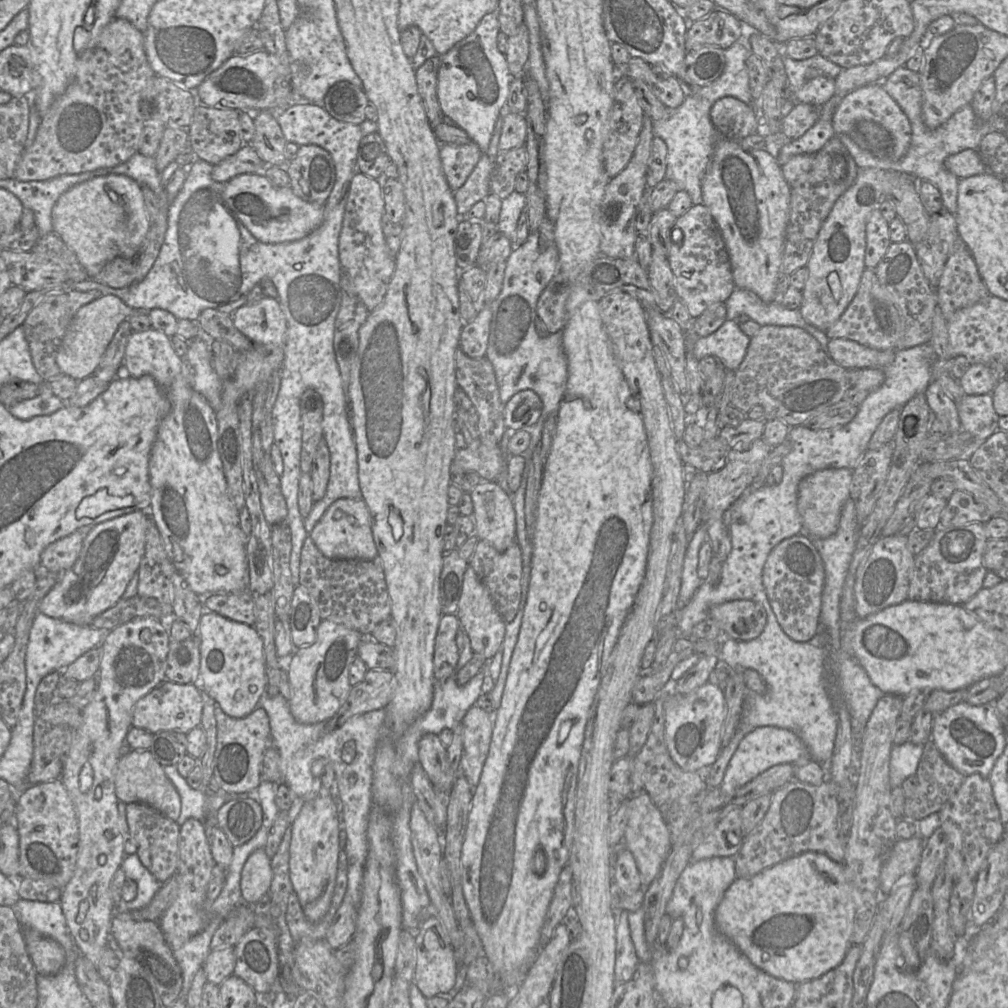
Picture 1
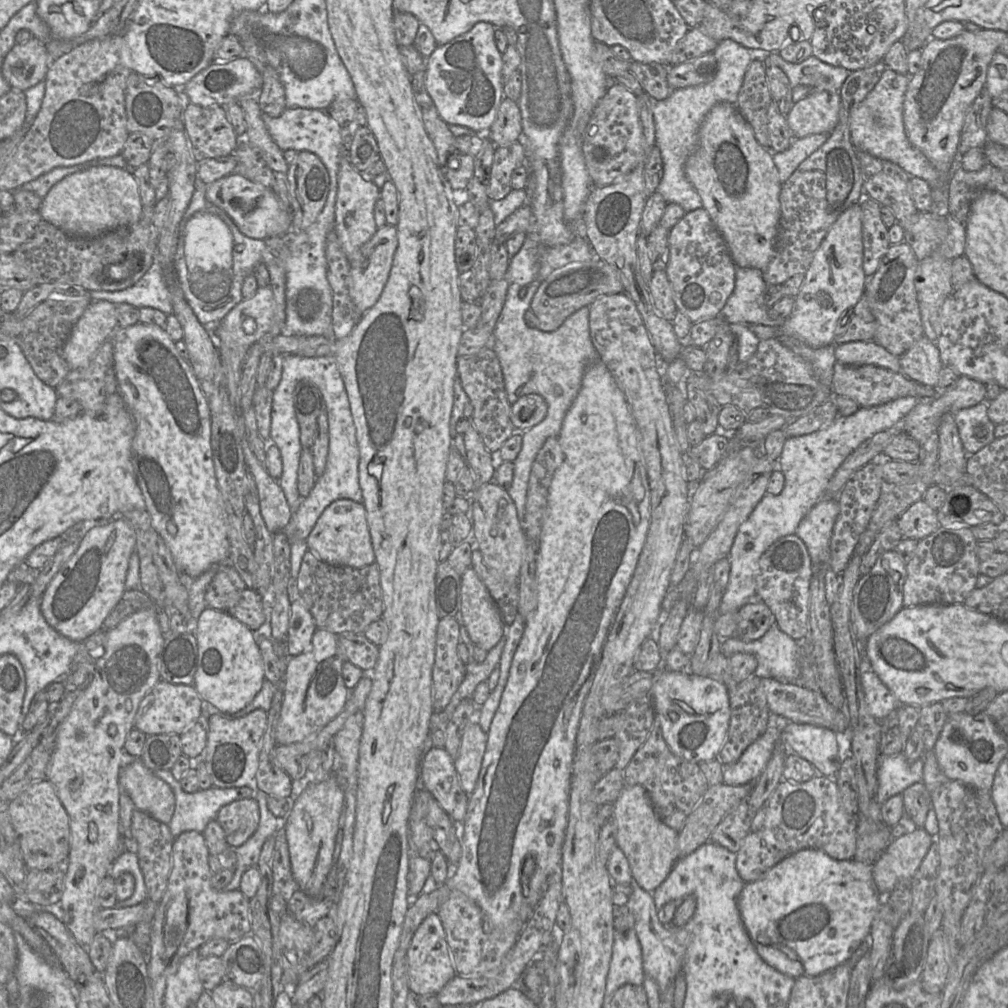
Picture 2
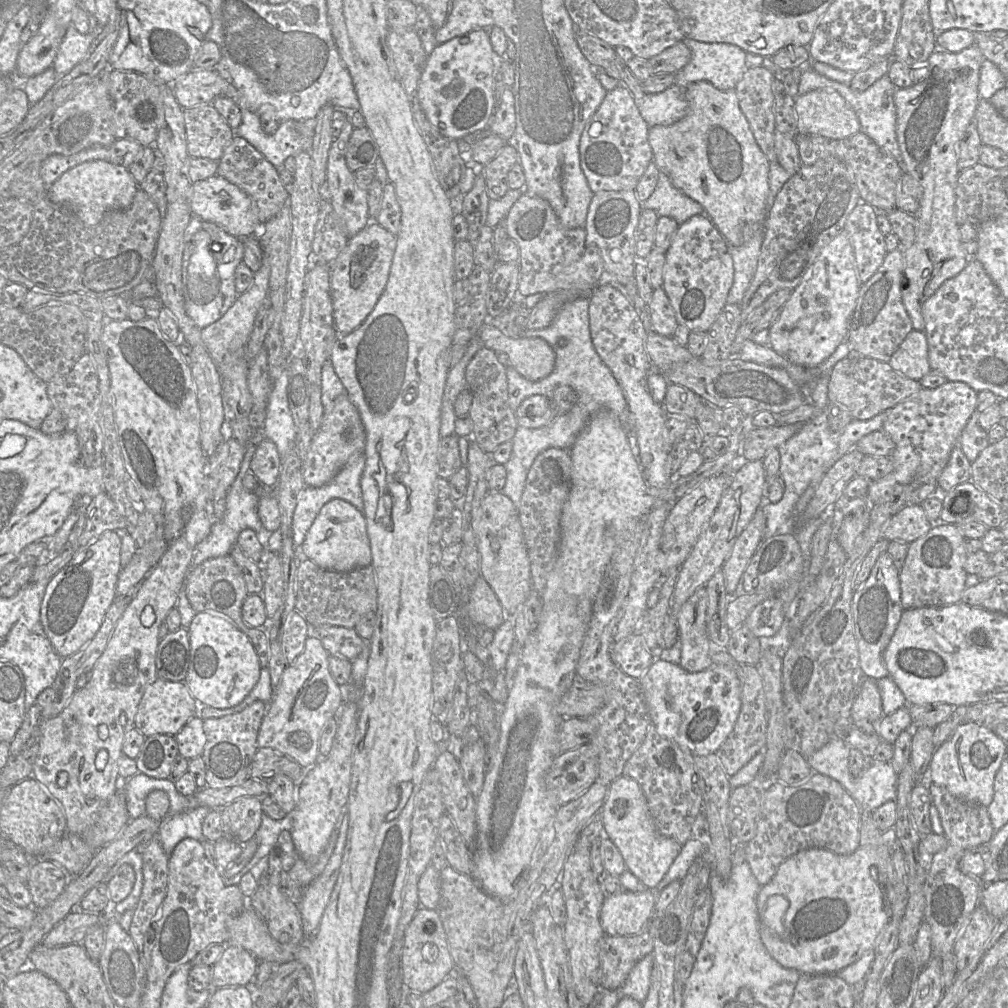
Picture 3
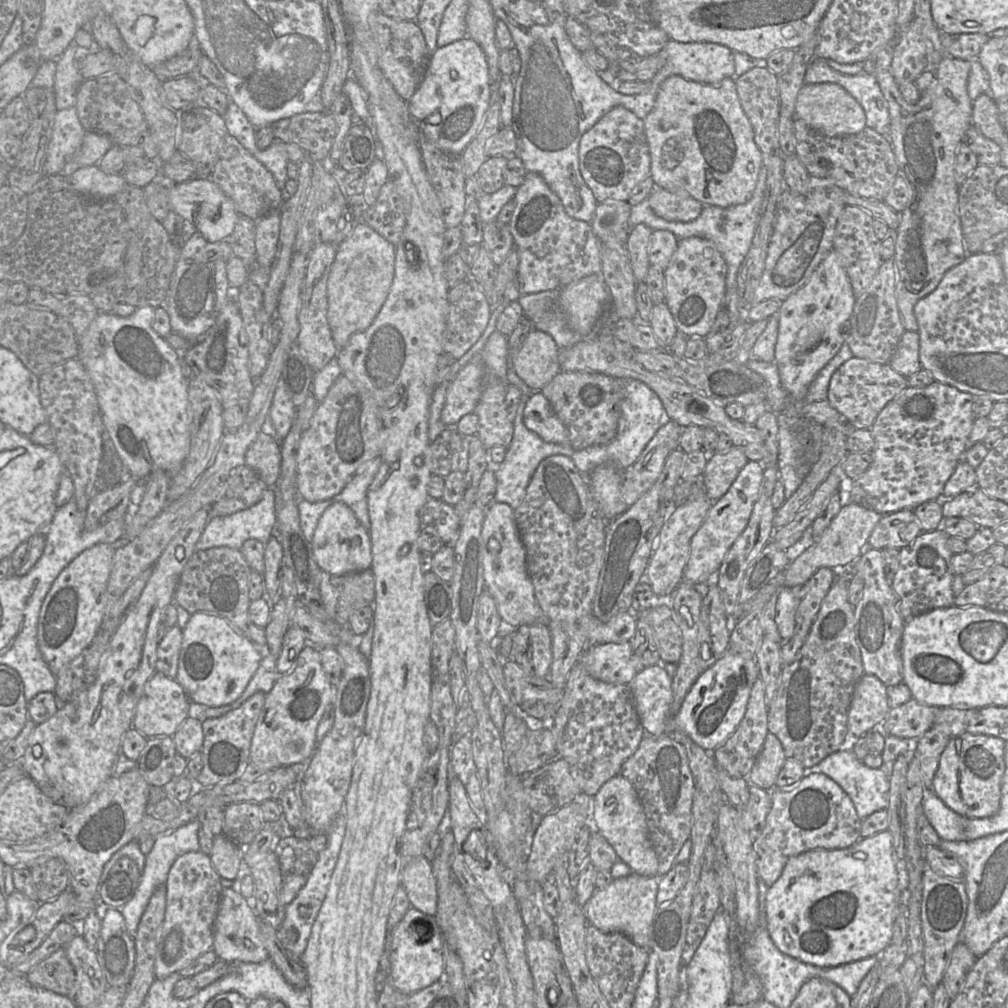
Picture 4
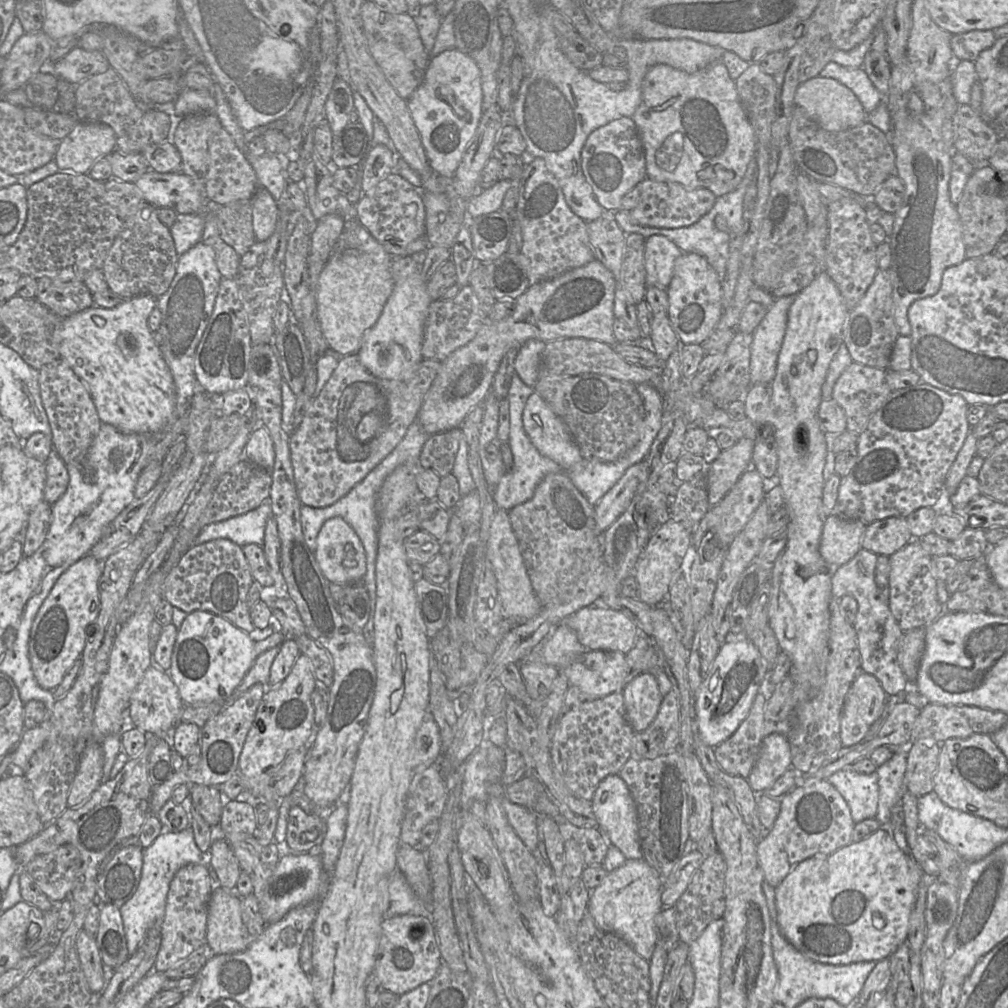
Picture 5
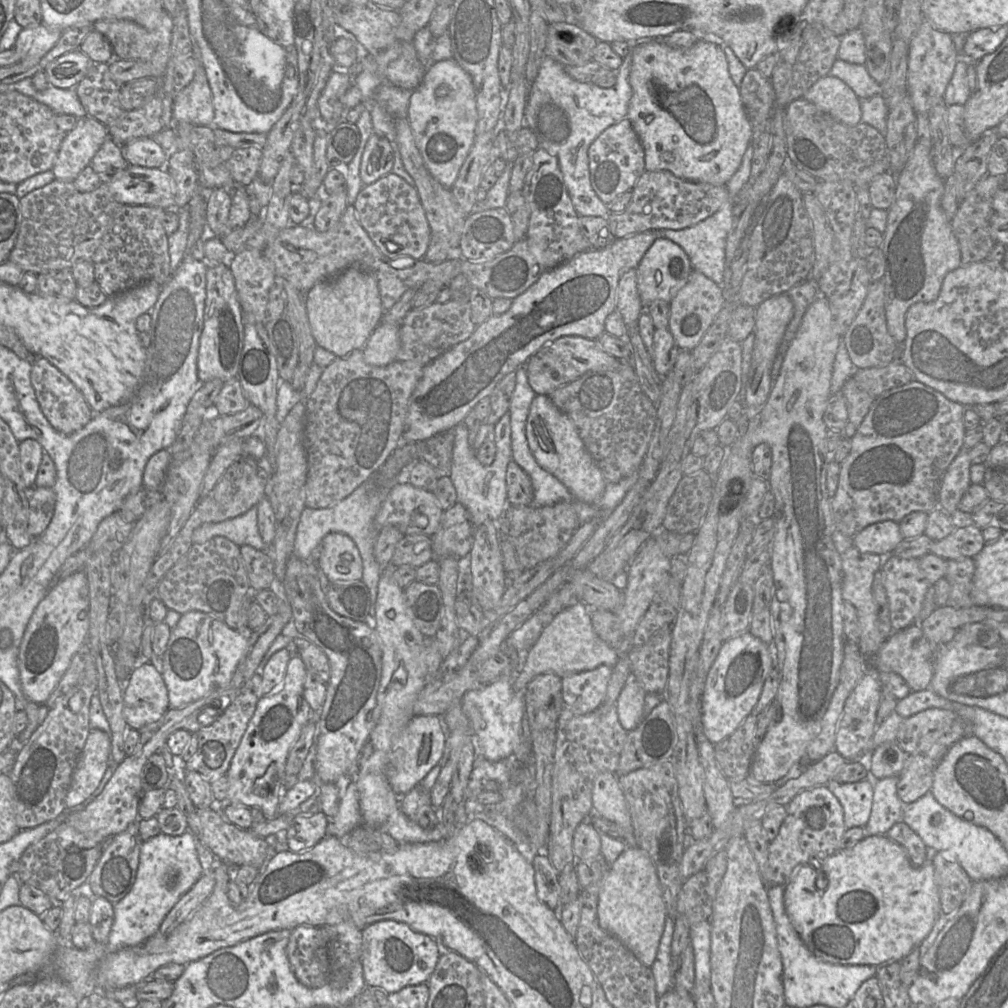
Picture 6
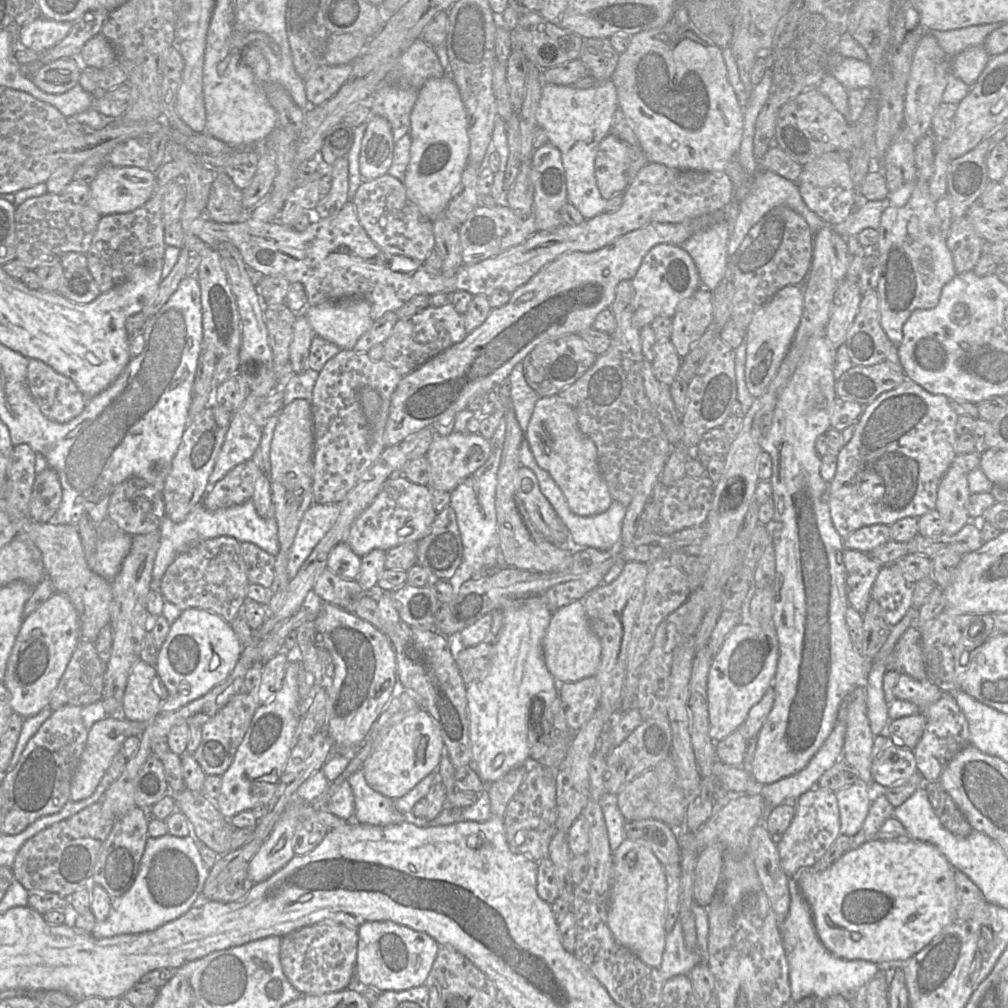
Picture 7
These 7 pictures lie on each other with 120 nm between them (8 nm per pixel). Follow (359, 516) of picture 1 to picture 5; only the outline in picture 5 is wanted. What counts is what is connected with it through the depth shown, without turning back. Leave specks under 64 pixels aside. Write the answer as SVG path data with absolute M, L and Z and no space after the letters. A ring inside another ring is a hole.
M341 517L324 522L316 538L314 557L323 576L331 584L359 583L366 574L363 544L354 529Z

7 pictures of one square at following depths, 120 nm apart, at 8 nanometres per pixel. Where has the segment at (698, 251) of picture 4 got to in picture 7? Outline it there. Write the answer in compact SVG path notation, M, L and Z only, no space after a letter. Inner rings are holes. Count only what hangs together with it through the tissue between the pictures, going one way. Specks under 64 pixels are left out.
M701 286L677 305L671 321L670 341L683 358L713 324L712 291Z

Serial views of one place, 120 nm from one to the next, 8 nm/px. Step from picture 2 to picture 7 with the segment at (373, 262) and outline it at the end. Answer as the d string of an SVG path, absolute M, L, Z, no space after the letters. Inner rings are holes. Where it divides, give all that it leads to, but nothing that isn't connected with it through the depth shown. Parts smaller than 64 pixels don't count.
M349 298L338 302L325 302L310 306L307 312L307 319L316 335L334 343L342 350L352 350L358 339L374 323L370 316L370 311L370 303L364 298Z

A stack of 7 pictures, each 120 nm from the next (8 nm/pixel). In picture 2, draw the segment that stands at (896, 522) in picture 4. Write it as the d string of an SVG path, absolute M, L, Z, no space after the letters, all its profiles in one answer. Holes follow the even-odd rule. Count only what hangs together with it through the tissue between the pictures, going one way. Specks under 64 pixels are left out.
M923 498L913 503L896 521L904 538L916 540L927 537L940 527L937 511Z

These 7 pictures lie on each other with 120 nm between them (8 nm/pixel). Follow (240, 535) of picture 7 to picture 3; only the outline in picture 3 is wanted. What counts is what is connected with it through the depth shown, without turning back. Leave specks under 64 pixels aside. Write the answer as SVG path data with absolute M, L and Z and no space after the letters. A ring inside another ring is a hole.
M249 442L246 445L240 471L234 483L228 490L226 496L226 510L224 512L224 515L220 520L214 520L208 536L195 546L191 561L191 568L200 565L208 559L229 555L232 547L238 541L240 532L244 529L252 529L257 533L259 541L264 547L265 551L280 553L280 550L282 548L282 535L280 529L274 532L266 530L258 515L258 503L260 494L263 491L266 491L265 489L267 489L267 492L273 493L274 488L263 488L262 486L259 486L252 492L246 490L242 483L244 476L247 472L250 471L251 460L255 453L254 449L255 445L253 443ZM267 543L269 544L268 550L266 550Z

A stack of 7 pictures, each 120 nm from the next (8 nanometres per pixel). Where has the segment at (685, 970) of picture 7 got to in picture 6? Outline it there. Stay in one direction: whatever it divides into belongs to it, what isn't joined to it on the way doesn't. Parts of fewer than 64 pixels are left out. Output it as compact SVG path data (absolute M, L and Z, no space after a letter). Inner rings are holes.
M673 916L666 918L664 931L660 939L656 959L651 966L656 992L659 997L667 993L674 983L674 960L671 956L671 943L675 921Z

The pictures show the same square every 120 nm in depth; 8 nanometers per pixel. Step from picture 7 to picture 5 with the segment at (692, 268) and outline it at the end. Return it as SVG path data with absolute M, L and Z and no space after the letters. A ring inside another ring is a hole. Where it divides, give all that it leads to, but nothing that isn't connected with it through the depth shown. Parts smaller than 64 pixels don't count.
M649 236L644 247L646 285L666 290L672 279L674 262L682 253L678 246L665 236Z

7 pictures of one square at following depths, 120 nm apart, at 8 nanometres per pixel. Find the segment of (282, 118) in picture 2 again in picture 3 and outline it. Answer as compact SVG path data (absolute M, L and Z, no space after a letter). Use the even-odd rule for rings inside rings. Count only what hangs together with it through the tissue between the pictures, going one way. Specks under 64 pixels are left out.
M241 109L242 121L235 134L243 137L275 167L284 165L289 156L308 152L316 125L315 118L286 120L280 122L273 134L267 134L261 127L260 115L248 109Z

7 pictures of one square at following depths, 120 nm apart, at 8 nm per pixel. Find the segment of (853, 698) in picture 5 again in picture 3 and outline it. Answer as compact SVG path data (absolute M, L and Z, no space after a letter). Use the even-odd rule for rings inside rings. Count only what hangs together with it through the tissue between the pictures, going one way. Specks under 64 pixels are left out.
M865 677L852 706L851 717L854 720L868 720L877 723L883 716L882 699L877 680Z

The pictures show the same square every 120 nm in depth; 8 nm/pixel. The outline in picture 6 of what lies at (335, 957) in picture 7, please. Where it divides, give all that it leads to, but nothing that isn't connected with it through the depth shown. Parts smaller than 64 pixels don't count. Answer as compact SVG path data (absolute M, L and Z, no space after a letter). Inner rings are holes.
M308 925L292 929L286 947L290 967L296 979L308 988L324 986L330 977L326 927Z

